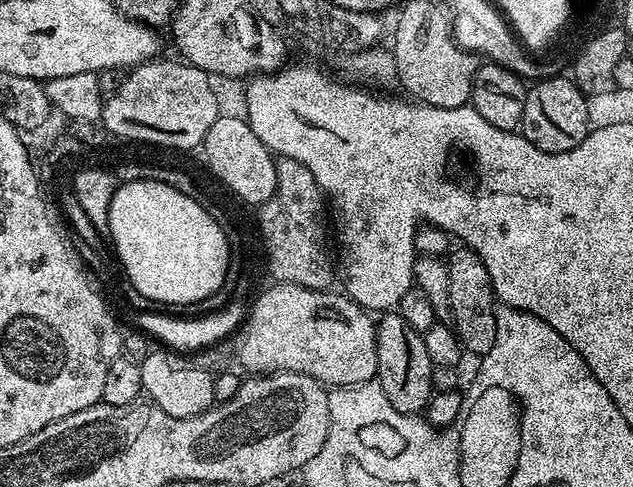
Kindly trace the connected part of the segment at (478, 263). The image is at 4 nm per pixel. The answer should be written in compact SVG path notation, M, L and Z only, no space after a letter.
M467 247L453 248L446 264L449 269L450 303L453 311L451 324L454 326L456 334L460 336L460 344L469 354L488 353L490 347L494 347L496 310L498 308L496 294L492 291L490 275L480 256Z

